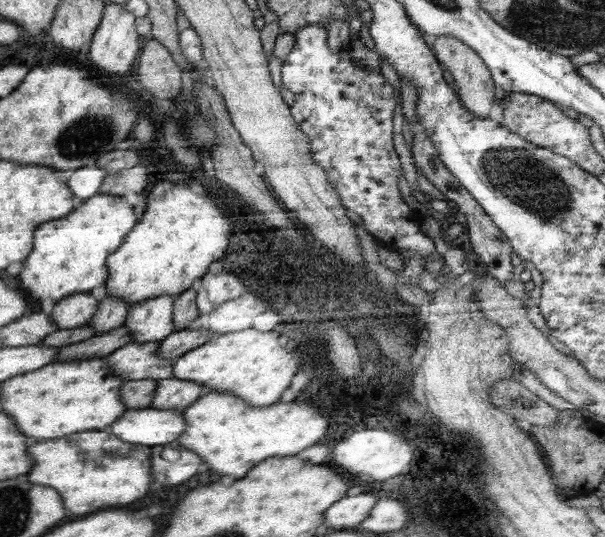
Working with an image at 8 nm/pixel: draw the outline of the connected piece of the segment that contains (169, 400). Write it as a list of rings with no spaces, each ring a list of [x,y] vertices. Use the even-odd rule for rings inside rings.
[[[177,377],[158,380],[152,406],[161,410],[179,410],[181,413],[206,391],[205,386],[195,381],[181,380]]]

